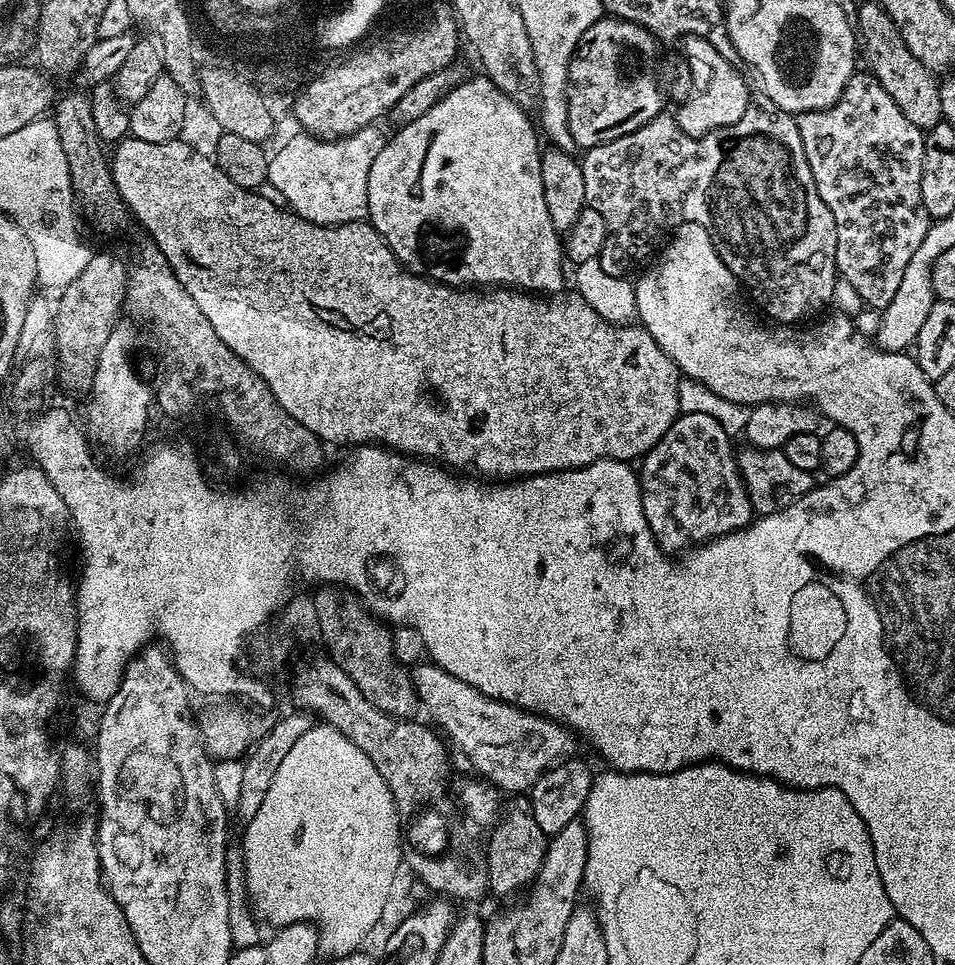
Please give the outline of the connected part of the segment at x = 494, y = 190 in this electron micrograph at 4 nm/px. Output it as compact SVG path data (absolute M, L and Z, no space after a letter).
M477 74L476 77L467 78L456 88L450 89L447 94L434 106L422 114L420 118L417 118L409 124L403 125L398 132L390 136L390 139L385 143L383 150L376 158L374 158L373 165L370 166L369 172L369 184L368 184L368 217L367 219L374 226L374 230L381 236L386 242L386 246L396 255L401 268L405 272L413 272L416 276L424 276L428 280L431 280L434 284L449 284L451 288L463 288L467 289L469 286L503 286L513 290L523 290L529 294L560 294L565 291L564 288L564 272L560 269L560 263L565 263L566 257L564 255L564 249L562 247L561 233L557 232L554 222L550 222L550 214L546 210L546 198L542 195L542 170L540 169L540 153L542 151L542 144L536 141L536 136L532 132L528 132L532 128L532 124L526 117L520 116L522 109L519 104L515 104L508 95L501 90L498 86L494 86L494 82L488 79L483 74Z

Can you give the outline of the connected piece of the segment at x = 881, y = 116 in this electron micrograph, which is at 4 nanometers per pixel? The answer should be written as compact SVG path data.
M864 70L852 75L836 104L799 113L796 125L806 150L806 162L810 162L810 174L814 174L814 186L818 186L822 202L830 206L830 214L834 214L839 279L850 282L850 286L862 294L869 309L882 310L894 302L894 294L902 282L902 270L906 270L906 262L910 262L922 238L926 238L930 223L922 206L925 133L907 120L894 98L882 90L875 76Z

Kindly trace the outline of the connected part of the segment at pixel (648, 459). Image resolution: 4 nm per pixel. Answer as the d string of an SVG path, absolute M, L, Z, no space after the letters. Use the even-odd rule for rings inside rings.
M681 412L670 430L666 430L666 434L662 434L657 444L639 461L640 497L646 522L654 534L657 546L665 554L683 553L693 546L737 532L752 523L754 509L744 479L740 477L740 468L736 465L737 453L732 452L731 443L733 441L728 432L722 430L722 426L718 426L717 420L710 418L710 414Z

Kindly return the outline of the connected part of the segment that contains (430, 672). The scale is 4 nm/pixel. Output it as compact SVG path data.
M431 662L411 669L410 675L423 711L432 715L431 723L449 741L452 739L460 747L461 754L480 771L477 773L501 793L527 793L542 773L575 753L572 751L578 743L577 737L555 720L490 698Z

